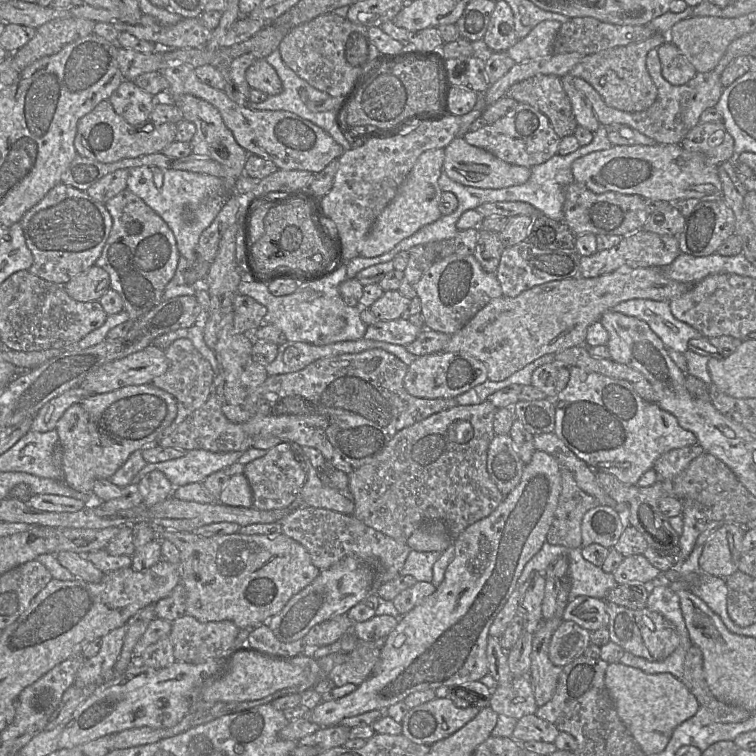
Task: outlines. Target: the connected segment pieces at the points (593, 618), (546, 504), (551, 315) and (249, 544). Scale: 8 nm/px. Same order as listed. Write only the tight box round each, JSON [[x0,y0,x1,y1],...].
[[563,596,608,631],[308,450,561,728],[444,267,693,381],[156,528,320,629]]

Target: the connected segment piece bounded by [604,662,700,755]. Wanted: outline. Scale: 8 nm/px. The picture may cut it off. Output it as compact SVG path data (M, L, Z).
M616 662L609 663L604 681L618 717L646 755L662 752L674 729L694 716L700 707L685 684L671 673L647 674Z

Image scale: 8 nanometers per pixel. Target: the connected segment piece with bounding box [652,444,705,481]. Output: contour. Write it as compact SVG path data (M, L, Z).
M699 444L672 449L662 454L655 461L652 469L656 471L658 481L673 479L704 451Z

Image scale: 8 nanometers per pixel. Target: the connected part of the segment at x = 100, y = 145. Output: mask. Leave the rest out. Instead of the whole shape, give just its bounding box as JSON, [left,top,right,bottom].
[74,100,176,164]

